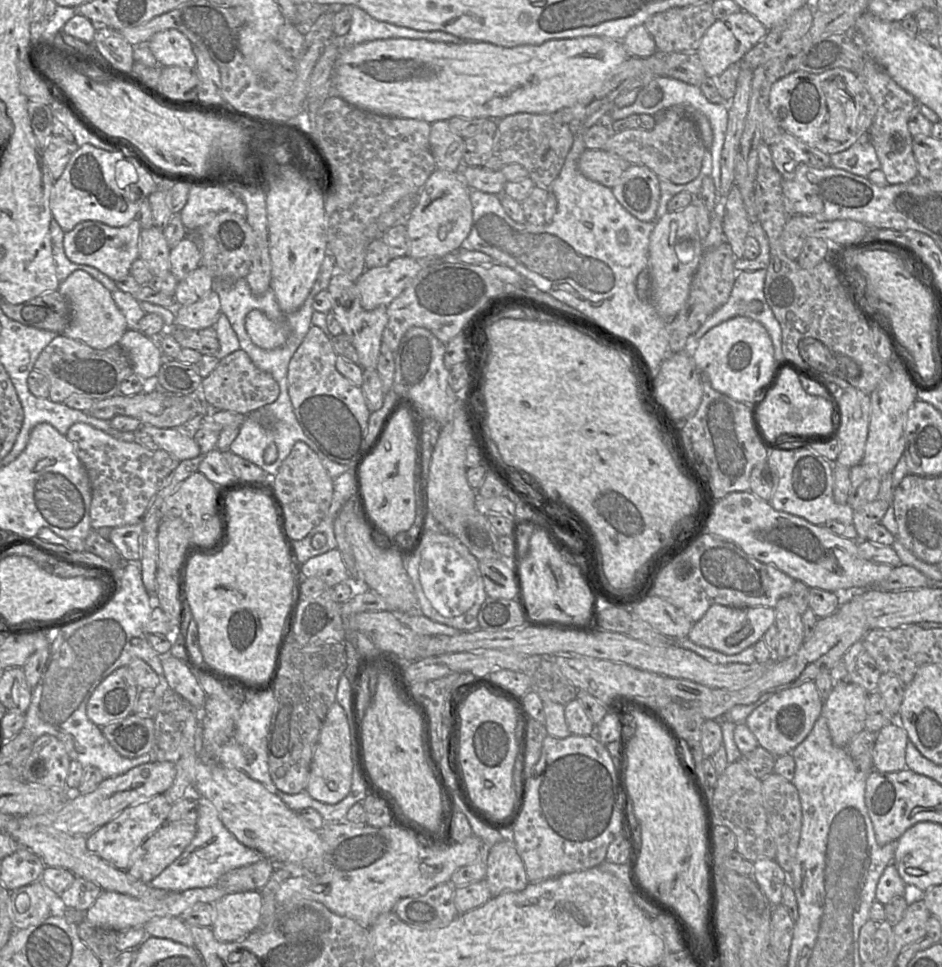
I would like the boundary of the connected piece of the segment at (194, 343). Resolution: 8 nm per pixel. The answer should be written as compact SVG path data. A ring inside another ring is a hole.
M177 325L169 326L166 330L175 338L182 348L197 350L202 355L216 355L219 341L214 327L193 330Z

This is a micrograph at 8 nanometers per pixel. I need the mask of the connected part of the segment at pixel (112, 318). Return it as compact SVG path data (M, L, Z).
M76 270L60 282L58 292L70 306L70 322L63 335L80 340L88 346L103 350L119 343L128 330L126 318L115 303L111 292L89 273Z

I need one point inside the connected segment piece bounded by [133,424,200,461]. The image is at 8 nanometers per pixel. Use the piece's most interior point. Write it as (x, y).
(182, 447)

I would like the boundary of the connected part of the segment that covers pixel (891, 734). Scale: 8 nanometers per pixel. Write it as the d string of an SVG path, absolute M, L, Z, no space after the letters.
M893 720L883 727L872 746L873 767L879 772L897 772L907 768L906 747L909 738L899 722Z

